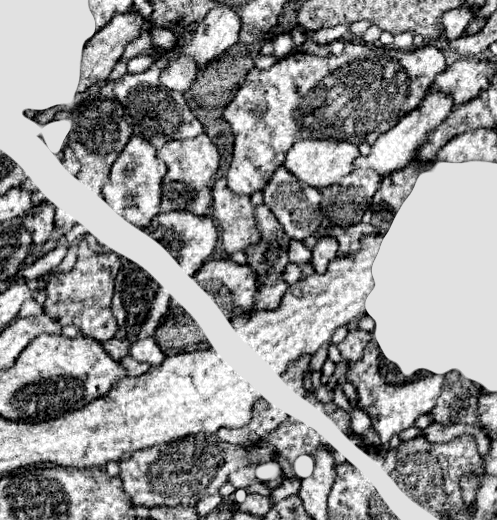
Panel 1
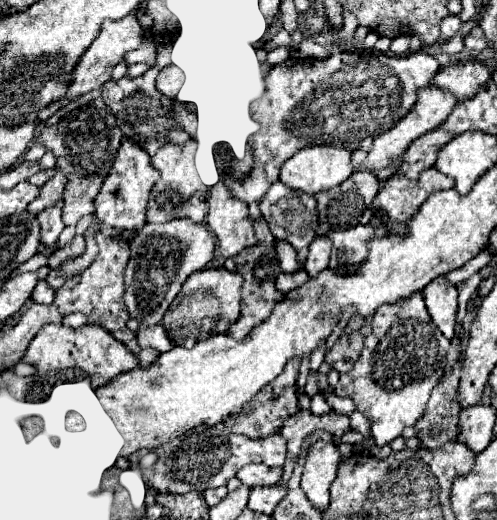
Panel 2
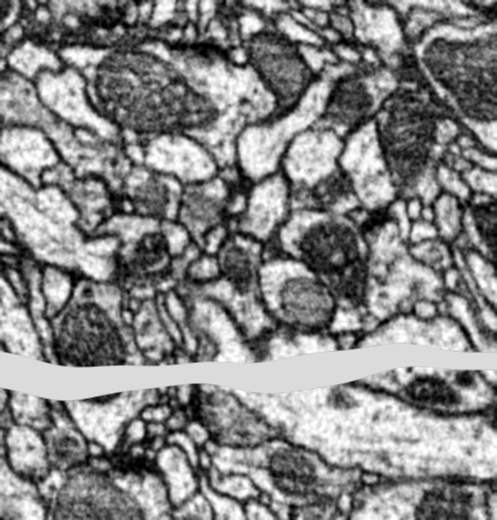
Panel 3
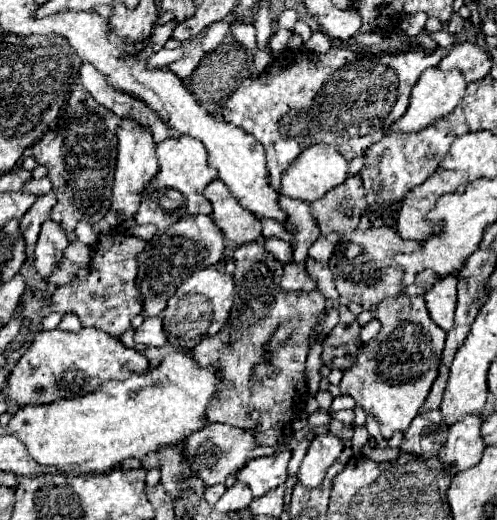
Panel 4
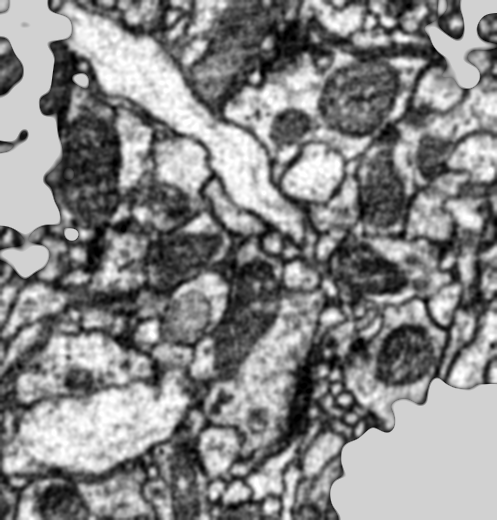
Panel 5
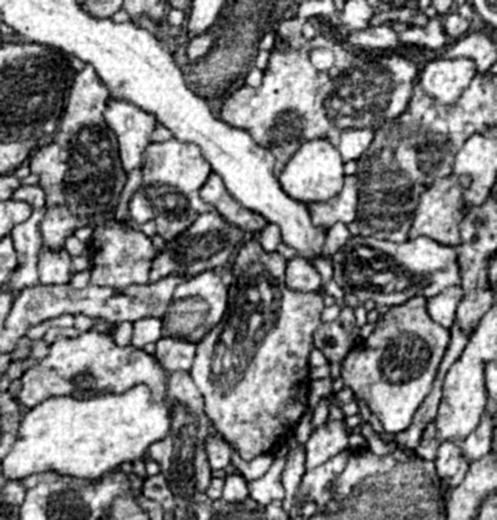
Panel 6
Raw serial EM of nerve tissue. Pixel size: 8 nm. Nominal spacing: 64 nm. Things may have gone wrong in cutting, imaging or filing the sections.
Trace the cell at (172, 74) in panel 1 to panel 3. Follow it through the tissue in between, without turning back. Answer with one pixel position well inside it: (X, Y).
(315, 58)

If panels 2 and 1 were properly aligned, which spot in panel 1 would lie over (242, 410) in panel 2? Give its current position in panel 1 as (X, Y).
(235, 418)

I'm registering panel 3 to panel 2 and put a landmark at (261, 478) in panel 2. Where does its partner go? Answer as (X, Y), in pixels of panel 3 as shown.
(235, 489)

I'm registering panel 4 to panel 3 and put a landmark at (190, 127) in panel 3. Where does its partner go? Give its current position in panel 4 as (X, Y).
(307, 138)

